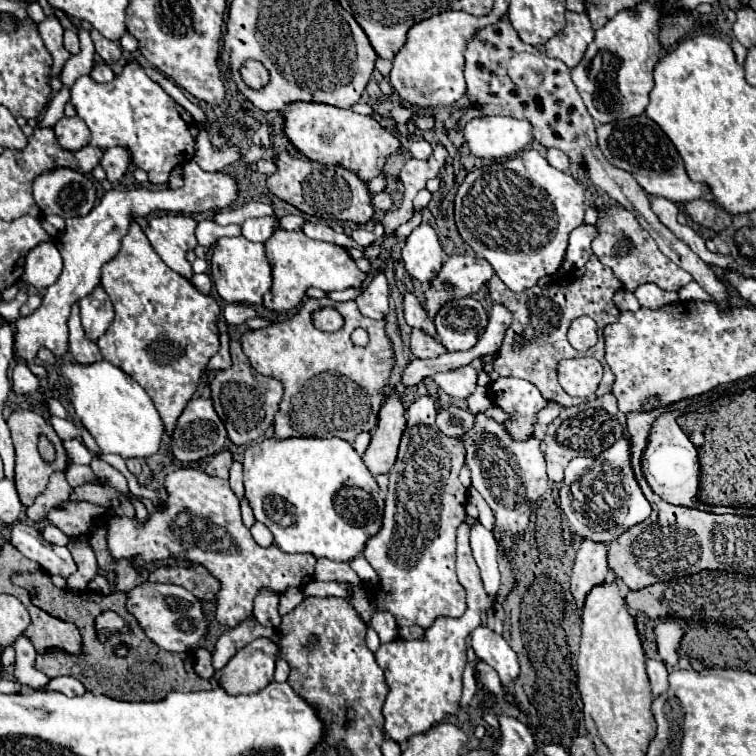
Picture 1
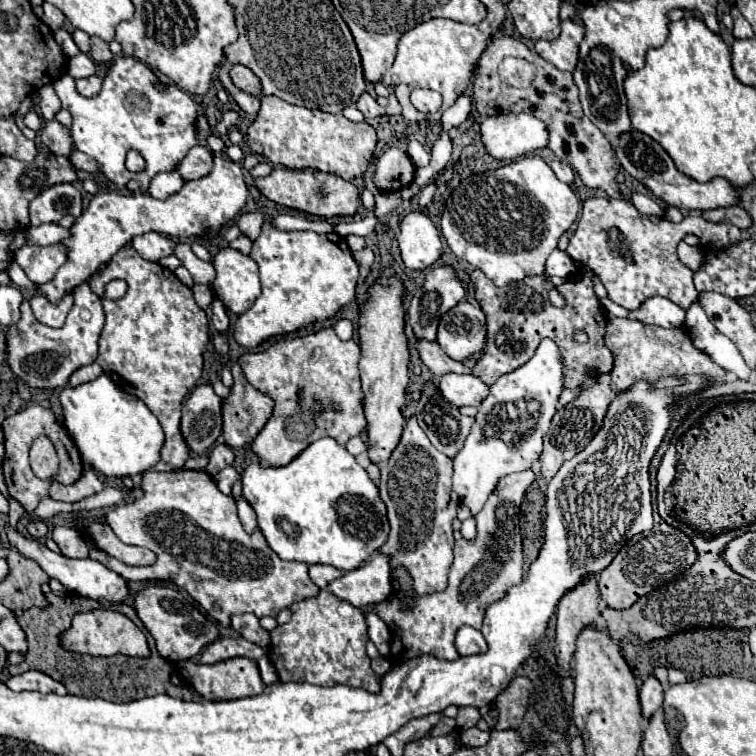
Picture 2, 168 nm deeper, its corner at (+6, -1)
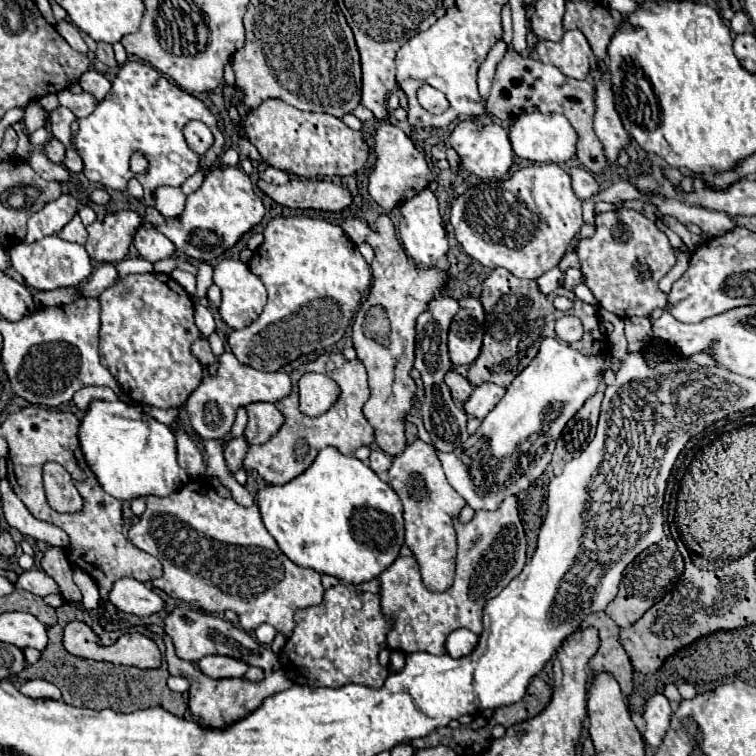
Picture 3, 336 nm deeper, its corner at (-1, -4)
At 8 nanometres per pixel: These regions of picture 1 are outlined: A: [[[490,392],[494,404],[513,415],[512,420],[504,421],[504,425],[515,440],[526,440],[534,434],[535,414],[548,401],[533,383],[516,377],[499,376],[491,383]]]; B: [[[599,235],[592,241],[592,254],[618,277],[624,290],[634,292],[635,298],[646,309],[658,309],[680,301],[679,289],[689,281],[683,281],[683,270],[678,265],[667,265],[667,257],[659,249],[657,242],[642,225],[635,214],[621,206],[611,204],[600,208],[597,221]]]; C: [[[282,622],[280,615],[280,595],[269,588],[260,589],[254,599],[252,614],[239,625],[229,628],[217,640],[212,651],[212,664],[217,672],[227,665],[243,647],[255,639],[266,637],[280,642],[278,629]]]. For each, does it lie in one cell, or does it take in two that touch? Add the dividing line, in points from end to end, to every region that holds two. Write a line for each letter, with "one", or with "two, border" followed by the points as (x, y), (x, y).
A: one
B: two, border (633, 291), (642, 283), (654, 282), (663, 289), (677, 292)
C: two, border (252, 614), (252, 617), (258, 623), (277, 630)

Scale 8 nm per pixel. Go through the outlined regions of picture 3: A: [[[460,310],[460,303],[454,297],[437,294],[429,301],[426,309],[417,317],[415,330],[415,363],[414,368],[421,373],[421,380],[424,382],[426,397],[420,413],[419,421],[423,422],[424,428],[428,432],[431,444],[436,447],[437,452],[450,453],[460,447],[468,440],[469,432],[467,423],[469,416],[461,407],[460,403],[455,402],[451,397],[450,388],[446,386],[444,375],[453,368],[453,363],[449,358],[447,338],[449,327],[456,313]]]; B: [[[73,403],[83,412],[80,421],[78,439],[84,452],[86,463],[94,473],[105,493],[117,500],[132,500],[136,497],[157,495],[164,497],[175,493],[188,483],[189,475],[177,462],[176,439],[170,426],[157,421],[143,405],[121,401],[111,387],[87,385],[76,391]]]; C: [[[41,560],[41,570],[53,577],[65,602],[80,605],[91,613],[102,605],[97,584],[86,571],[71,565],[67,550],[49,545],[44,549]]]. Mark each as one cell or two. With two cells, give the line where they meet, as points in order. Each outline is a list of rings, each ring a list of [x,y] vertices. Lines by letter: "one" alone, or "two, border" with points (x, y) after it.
A: one
B: two, border (118, 398), (105, 400), (102, 397), (96, 397), (87, 405), (84, 412)
C: two, border (71, 565), (72, 580), (81, 596), (80, 604)

